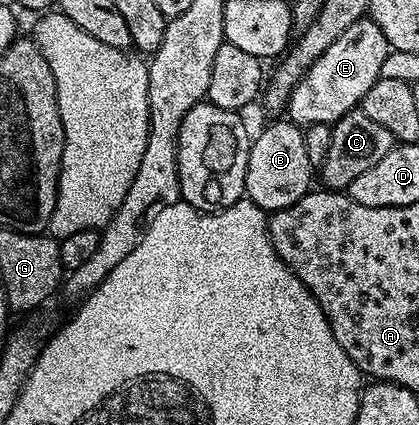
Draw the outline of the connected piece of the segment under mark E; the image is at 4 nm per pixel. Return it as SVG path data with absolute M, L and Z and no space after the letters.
M371 17L354 21L312 68L304 74L288 99L286 115L297 125L309 123L337 123L348 111L357 110L361 106L364 94L376 84L382 69L382 61L386 60L389 45L382 29Z

